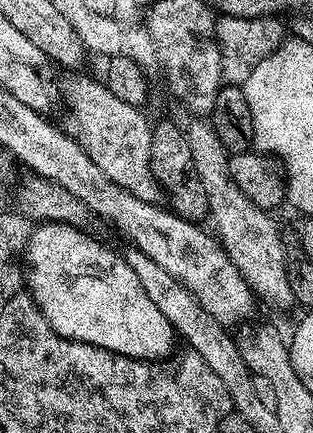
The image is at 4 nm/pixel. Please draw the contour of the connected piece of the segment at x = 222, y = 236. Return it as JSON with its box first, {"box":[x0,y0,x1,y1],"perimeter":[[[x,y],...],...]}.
{"box":[184,117,292,307],"perimeter":[[[194,117],[191,120],[191,123],[185,124],[184,127],[188,137],[188,149],[192,149],[196,173],[208,197],[208,219],[209,222],[214,222],[213,230],[218,242],[261,302],[263,299],[274,307],[282,307],[286,302],[289,304],[292,296],[279,224],[274,224],[274,219],[270,216],[273,214],[267,208],[257,207],[251,199],[244,197],[244,193],[240,193],[230,176],[231,152],[224,149],[220,137],[216,137],[209,122],[202,117]]]}

